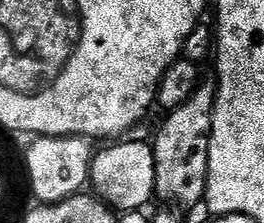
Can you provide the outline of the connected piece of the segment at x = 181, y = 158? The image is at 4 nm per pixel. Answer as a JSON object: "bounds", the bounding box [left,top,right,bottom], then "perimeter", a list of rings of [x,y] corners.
{"bounds":[153,83,215,206],"perimeter":[[[201,83],[197,91],[181,107],[170,110],[153,140],[156,161],[156,198],[168,201],[168,206],[195,205],[207,195],[209,171],[209,139],[215,110],[215,85]]]}

